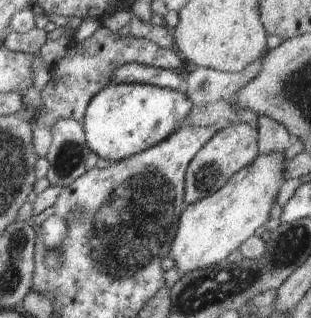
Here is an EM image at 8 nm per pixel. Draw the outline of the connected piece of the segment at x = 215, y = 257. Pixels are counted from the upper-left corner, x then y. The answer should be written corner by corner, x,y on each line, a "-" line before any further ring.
283,151
259,154
250,166
239,170
217,193
187,206
179,218
179,228
168,252
168,257
173,262
176,260
177,272
185,275
215,266
237,251
245,240
254,236
259,227
266,225
285,181
283,168

